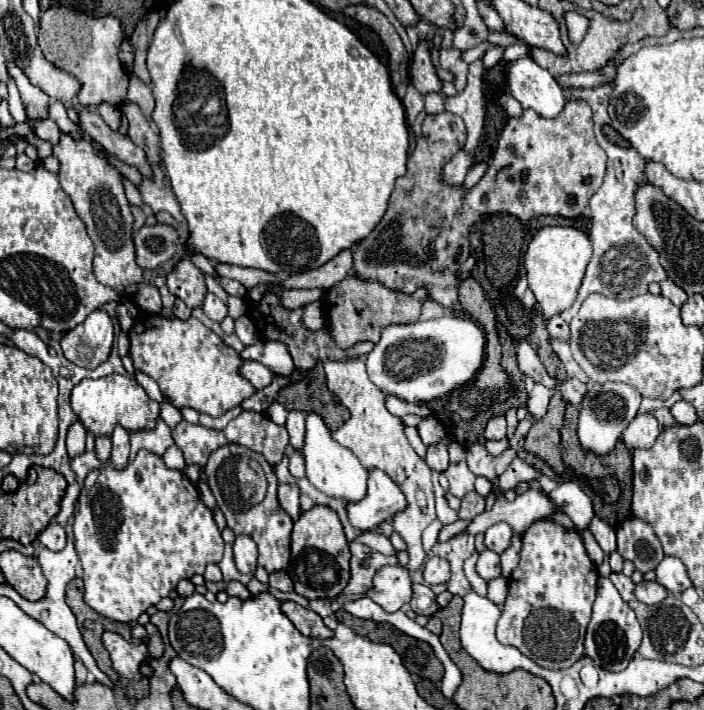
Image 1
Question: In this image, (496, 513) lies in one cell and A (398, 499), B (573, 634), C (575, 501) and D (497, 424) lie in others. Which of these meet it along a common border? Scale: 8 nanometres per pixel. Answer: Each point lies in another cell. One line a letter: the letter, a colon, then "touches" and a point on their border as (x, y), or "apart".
A: apart
B: touches (533, 522)
C: touches (554, 503)
D: apart

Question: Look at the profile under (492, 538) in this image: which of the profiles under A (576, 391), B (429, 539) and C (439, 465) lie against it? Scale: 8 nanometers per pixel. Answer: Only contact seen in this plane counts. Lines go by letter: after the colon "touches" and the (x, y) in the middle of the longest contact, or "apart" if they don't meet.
A: apart
B: apart
C: apart

